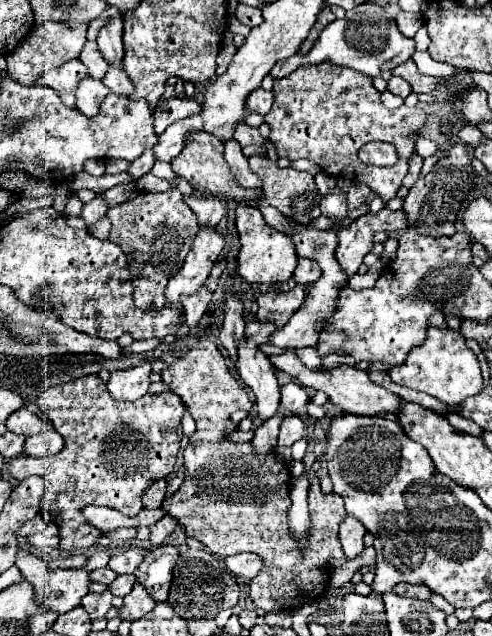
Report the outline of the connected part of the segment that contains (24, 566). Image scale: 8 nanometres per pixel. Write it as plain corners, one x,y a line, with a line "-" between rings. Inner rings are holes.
18,549
16,567
20,569
20,573
24,573
26,581
34,583
38,601
44,601
46,595
48,595
48,567
46,567
46,561
40,559
38,555
34,555
28,549

